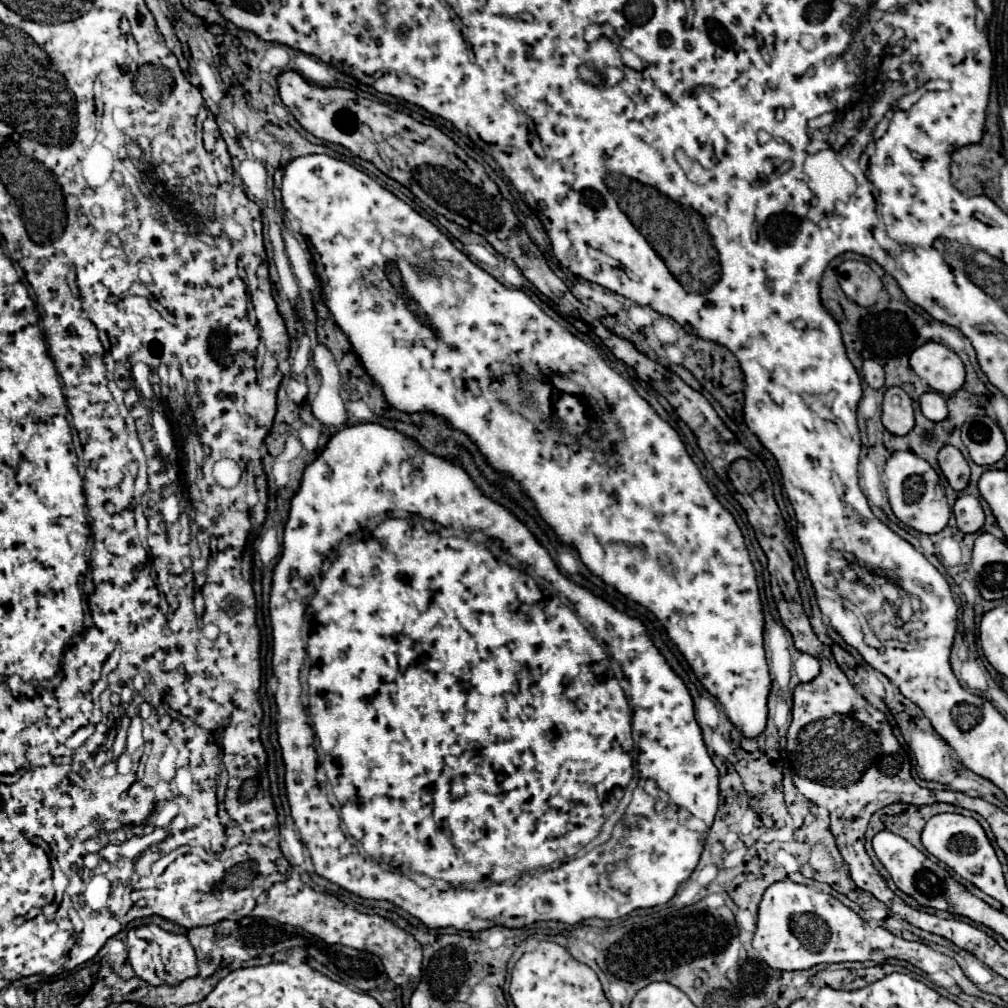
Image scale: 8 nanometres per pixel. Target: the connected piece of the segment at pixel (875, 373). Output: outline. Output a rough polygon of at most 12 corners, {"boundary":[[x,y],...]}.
{"boundary":[[864,360],[862,376],[870,388],[884,386],[884,370]]}

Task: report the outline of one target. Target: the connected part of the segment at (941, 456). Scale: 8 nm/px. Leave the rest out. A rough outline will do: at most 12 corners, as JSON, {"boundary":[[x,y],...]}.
{"boundary":[[958,448],[938,452],[940,470],[956,492],[968,486],[970,468]]}

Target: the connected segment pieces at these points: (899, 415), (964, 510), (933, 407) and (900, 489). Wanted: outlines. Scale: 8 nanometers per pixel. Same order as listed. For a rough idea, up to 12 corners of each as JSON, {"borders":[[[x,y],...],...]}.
{"borders":[[[888,388],[882,424],[894,436],[914,426],[912,400],[902,388]],[[960,496],[954,516],[962,532],[978,532],[984,510],[974,496]],[[938,392],[920,396],[922,414],[932,422],[948,416],[946,400]],[[908,450],[882,480],[900,522],[922,534],[946,528],[940,476]]]}

